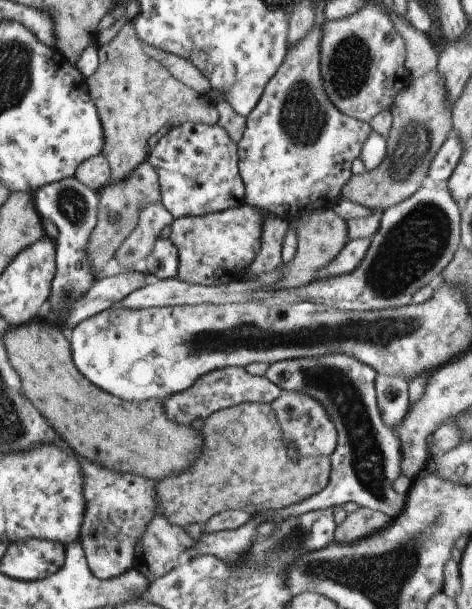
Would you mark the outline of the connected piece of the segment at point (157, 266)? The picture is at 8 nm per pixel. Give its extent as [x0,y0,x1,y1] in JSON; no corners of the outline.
[143,237,179,280]

